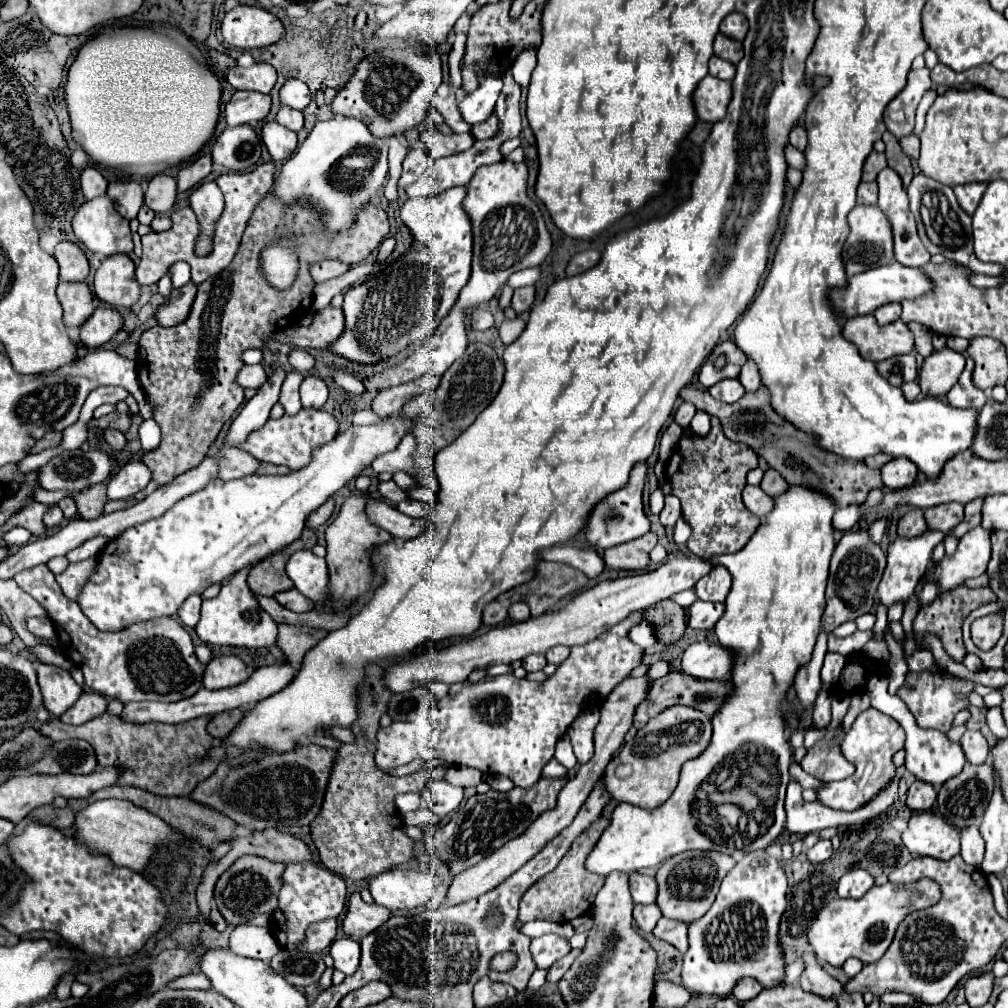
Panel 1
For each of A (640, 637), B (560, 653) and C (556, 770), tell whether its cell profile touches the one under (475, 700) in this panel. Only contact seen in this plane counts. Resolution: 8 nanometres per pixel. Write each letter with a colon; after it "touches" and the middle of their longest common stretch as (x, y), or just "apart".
A: touches (631, 640)
B: touches (566, 657)
C: touches (545, 764)

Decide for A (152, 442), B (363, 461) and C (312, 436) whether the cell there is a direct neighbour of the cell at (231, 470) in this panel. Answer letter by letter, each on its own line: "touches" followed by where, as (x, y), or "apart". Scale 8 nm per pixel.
A: apart
B: touches (235, 478)
C: touches (249, 453)

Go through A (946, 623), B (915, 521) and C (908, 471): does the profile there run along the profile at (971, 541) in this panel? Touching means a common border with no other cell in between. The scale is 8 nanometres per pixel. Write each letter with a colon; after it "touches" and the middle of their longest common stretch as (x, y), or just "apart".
A: touches (952, 589)
B: apart
C: apart

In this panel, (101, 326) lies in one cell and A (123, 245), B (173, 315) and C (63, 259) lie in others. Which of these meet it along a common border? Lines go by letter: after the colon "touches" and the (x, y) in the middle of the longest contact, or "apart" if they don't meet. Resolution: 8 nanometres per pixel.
A: apart
B: apart
C: apart

